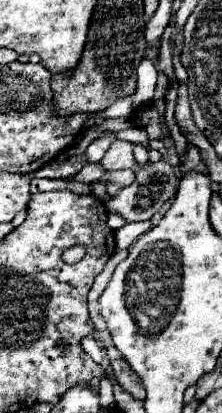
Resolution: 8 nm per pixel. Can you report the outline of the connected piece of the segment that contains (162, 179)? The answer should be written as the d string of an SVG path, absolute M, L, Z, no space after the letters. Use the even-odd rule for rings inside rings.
M160 159L160 161L156 161L156 163L152 163L152 161L142 163L142 165L138 163L132 171L134 171L134 175L136 175L134 183L128 185L128 187L122 187L122 189L120 189L114 197L110 197L110 201L106 203L108 211L120 213L120 215L126 219L126 223L150 219L154 213L158 213L158 211L162 209L162 205L164 205L166 201L170 201L170 199L174 197L174 193L178 191L178 183L180 183L178 177L176 177L176 173L174 173L174 169L172 169L172 165L170 165L166 159Z

